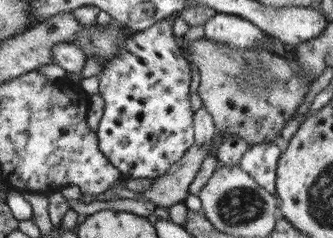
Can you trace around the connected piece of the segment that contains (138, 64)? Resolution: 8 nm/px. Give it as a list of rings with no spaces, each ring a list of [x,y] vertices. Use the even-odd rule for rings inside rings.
[[[159,20],[152,26],[145,28],[137,33],[132,33],[126,37],[119,46],[118,54],[105,64],[105,67],[98,74],[99,93],[104,99],[104,110],[100,120],[98,130],[95,134],[98,140],[98,146],[101,153],[115,166],[121,174],[122,179],[126,178],[158,178],[164,176],[167,170],[177,163],[186,154],[186,151],[194,145],[193,120],[194,113],[190,103],[190,84],[192,84],[192,73],[187,58],[181,53],[177,44],[177,37],[172,33],[172,20]]]

